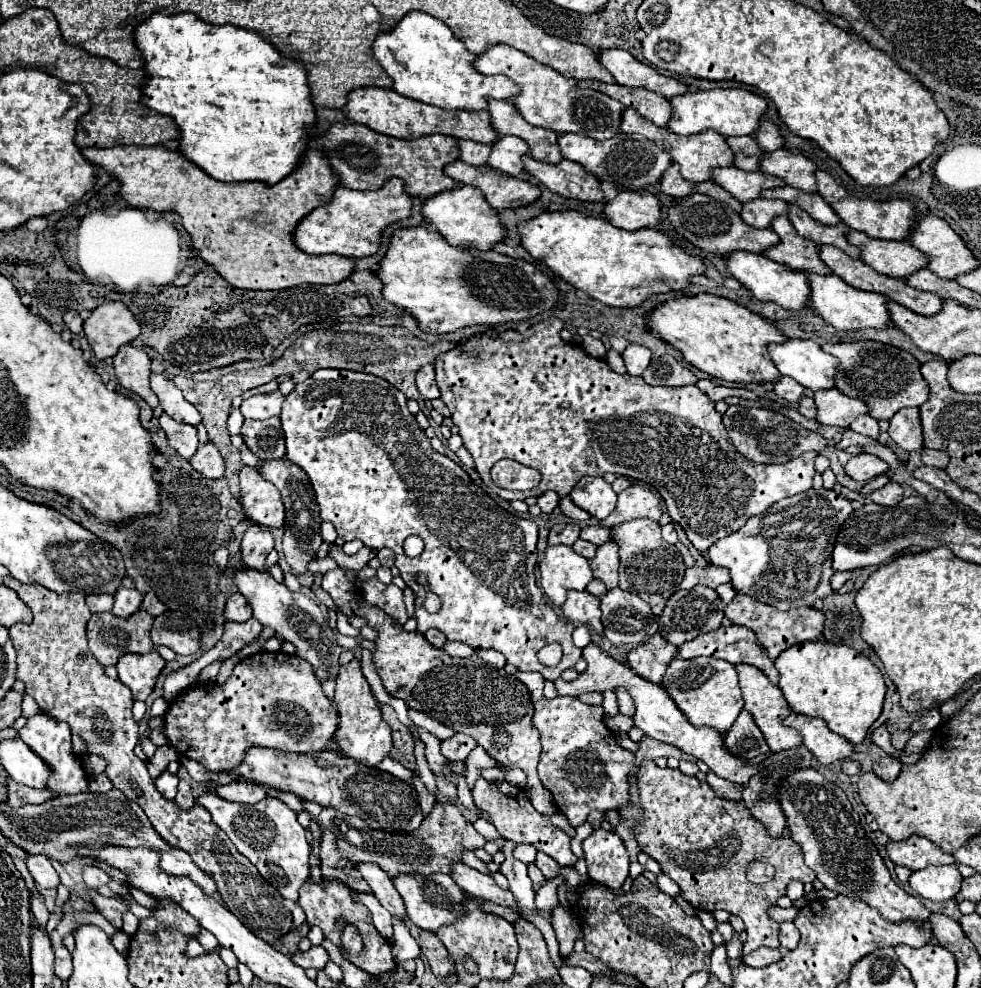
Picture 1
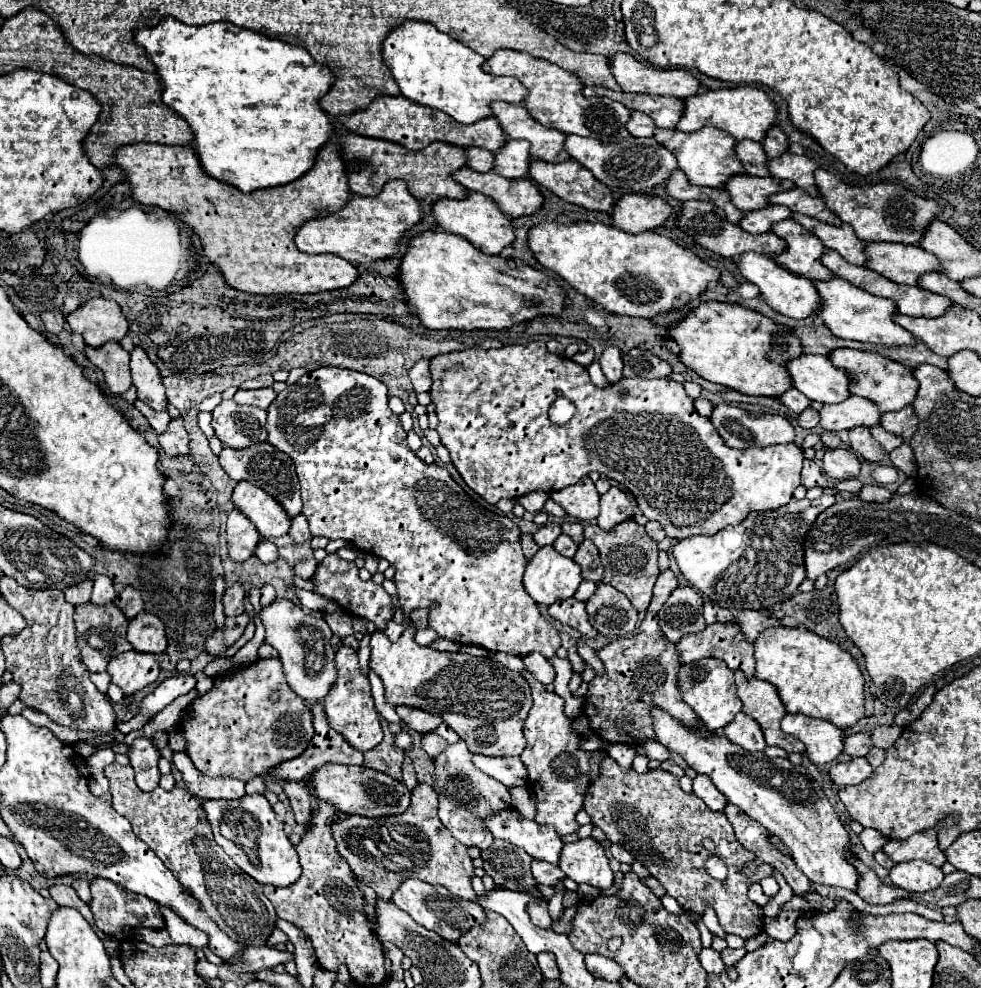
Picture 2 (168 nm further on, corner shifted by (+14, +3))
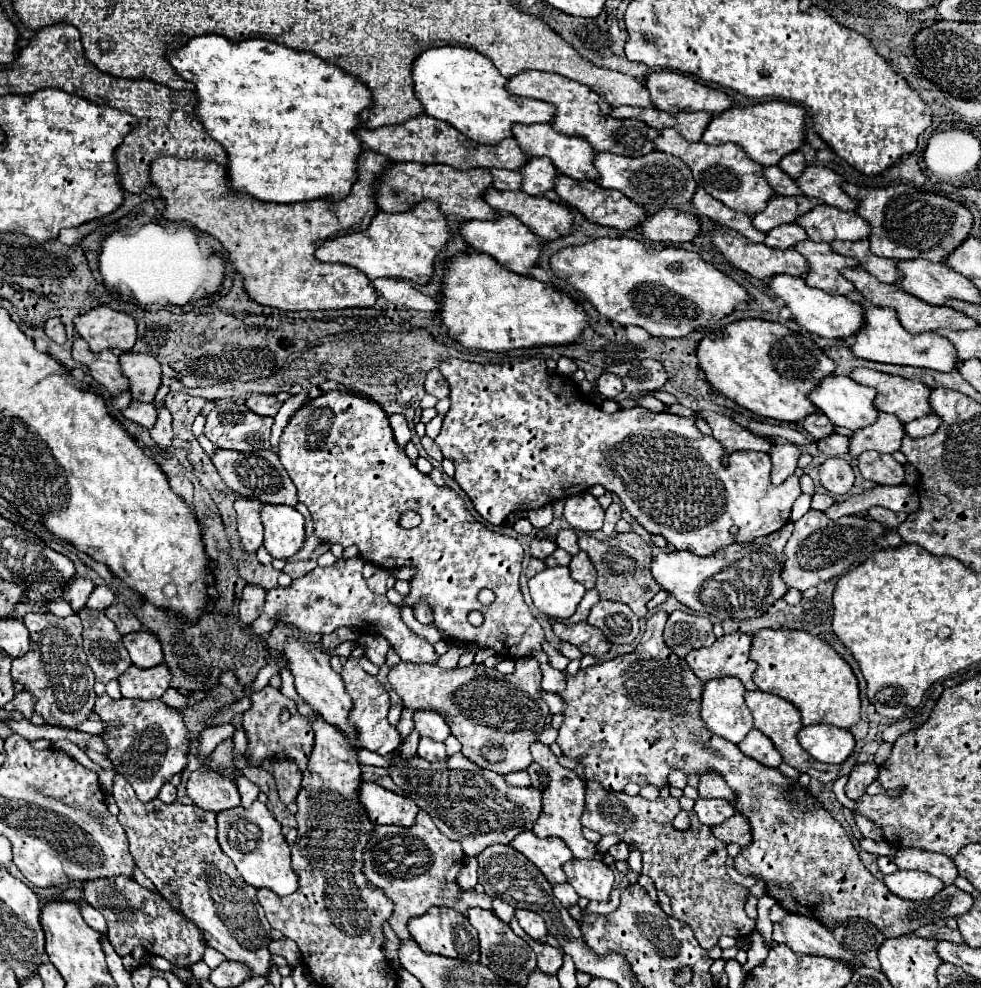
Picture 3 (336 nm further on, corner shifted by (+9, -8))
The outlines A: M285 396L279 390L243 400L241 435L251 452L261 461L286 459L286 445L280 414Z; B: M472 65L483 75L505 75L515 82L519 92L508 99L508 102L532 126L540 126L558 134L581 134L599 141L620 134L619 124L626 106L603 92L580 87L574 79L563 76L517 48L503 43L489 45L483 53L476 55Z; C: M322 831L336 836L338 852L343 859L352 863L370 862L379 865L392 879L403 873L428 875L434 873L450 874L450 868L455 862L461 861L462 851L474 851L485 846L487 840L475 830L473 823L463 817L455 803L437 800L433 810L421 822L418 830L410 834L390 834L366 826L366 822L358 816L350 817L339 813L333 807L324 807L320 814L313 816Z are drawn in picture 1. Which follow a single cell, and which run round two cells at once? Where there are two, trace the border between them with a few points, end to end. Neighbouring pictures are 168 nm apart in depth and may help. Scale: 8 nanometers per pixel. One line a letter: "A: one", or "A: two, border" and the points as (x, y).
A: two, border (279, 417), (261, 419), (244, 419)
B: one
C: one

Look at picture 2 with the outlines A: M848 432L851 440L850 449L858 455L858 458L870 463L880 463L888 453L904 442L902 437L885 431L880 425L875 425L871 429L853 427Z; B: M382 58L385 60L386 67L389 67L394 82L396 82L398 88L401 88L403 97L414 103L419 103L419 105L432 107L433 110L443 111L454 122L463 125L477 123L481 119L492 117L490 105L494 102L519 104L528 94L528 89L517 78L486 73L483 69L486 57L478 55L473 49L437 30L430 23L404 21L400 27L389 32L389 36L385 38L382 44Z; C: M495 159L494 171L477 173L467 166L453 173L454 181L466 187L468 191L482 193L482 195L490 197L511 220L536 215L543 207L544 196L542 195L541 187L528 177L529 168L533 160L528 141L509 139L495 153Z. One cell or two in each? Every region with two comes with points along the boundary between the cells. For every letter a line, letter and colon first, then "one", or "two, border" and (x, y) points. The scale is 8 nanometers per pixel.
A: two, border (869, 429), (872, 437), (887, 454)
B: one
C: two, border (493, 171), (508, 178), (527, 177)

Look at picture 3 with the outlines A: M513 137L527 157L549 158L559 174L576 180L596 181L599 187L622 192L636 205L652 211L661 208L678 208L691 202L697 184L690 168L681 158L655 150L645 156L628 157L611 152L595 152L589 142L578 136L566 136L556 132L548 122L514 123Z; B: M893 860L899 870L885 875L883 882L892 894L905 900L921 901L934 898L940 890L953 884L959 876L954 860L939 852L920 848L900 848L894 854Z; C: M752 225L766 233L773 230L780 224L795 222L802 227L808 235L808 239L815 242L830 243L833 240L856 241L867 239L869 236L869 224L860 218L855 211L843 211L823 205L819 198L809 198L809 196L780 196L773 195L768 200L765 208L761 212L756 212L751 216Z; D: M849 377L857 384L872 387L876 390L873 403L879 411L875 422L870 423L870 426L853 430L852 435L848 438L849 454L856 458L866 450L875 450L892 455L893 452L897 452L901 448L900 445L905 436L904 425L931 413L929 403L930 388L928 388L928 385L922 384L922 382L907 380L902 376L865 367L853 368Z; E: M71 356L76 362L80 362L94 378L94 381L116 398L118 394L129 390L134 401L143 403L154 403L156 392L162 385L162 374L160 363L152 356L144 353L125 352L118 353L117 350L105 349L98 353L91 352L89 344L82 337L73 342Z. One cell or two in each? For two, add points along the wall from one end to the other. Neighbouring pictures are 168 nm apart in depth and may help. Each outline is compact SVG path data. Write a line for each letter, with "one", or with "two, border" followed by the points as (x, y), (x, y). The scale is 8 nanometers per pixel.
A: two, border (595, 152), (590, 159), (596, 171), (595, 180)
B: two, border (899, 869), (925, 871), (937, 877), (945, 885)
C: two, border (822, 205), (816, 204), (794, 221)
D: two, border (879, 411), (892, 413), (903, 425)
E: two, border (119, 353), (118, 361), (121, 370), (129, 382), (129, 391)

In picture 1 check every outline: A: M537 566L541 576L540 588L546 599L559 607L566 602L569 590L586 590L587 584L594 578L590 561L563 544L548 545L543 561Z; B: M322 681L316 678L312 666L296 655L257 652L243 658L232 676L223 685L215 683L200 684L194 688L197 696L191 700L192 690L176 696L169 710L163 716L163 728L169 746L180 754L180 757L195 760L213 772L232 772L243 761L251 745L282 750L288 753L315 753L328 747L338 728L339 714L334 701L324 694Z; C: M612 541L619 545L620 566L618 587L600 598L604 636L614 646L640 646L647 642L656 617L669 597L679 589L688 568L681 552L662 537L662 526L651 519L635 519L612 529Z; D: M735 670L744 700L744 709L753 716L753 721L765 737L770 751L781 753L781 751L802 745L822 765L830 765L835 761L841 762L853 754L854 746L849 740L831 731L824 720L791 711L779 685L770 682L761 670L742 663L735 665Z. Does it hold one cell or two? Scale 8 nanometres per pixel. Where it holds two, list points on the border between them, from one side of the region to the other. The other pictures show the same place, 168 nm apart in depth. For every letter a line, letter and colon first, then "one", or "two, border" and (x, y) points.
A: one
B: one
C: two, border (618, 587), (638, 595), (650, 607), (655, 617)
D: two, border (791, 713), (781, 721), (800, 735), (802, 744)

